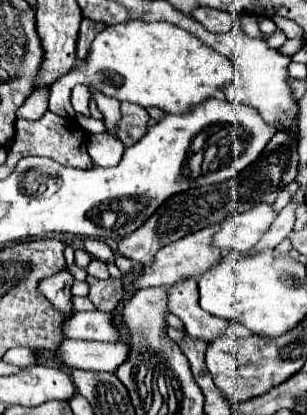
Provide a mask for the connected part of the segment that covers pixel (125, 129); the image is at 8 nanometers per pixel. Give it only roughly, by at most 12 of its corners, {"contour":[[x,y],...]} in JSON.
{"contour":[[121,102],[115,134],[125,146],[145,136],[149,114],[143,106]]}

